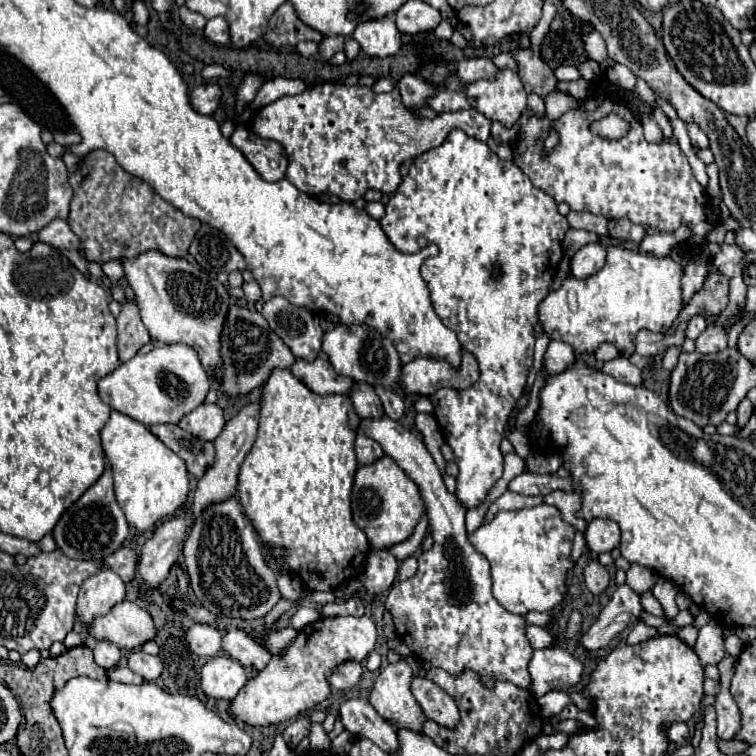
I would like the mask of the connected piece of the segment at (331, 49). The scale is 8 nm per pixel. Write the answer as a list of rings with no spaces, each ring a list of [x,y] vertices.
[[[325,37],[323,41],[321,41],[321,51],[319,51],[319,57],[323,59],[323,61],[327,61],[327,57],[331,57],[331,55],[335,55],[337,51],[343,51],[343,47],[345,47],[345,37]]]

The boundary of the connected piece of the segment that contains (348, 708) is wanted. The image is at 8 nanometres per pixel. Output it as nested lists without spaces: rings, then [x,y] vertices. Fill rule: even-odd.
[[[347,699],[339,707],[339,717],[343,727],[359,737],[367,737],[377,743],[389,755],[397,751],[397,733],[391,723],[387,723],[369,703],[369,699]]]

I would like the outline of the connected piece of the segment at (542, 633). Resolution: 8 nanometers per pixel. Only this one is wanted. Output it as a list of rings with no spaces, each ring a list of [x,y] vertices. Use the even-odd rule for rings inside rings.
[[[527,625],[525,633],[527,633],[527,639],[529,639],[533,649],[545,649],[553,641],[551,633],[547,629],[543,629],[543,627],[537,627],[537,625]]]

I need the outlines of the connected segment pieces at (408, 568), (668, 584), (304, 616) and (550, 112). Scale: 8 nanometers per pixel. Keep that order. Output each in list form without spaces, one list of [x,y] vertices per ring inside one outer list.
[[[407,557],[407,559],[401,563],[397,577],[399,577],[399,581],[405,581],[405,579],[413,577],[415,571],[417,571],[417,559],[415,559],[415,557]]]
[[[661,577],[661,579],[655,583],[653,595],[659,599],[659,603],[661,603],[663,609],[665,609],[665,617],[669,617],[669,619],[673,619],[673,617],[679,613],[679,609],[677,609],[677,605],[675,605],[677,593],[679,593],[679,587],[677,587],[677,583],[671,581],[671,579],[663,579],[663,577]]]
[[[301,605],[297,607],[297,613],[293,615],[293,621],[291,621],[291,627],[295,627],[297,631],[301,631],[303,627],[315,623],[319,619],[319,611],[315,611],[313,607],[307,607],[307,605]]]
[[[551,93],[545,99],[545,107],[547,107],[547,119],[551,123],[555,123],[563,113],[575,109],[579,105],[577,99],[573,99],[569,93]]]

